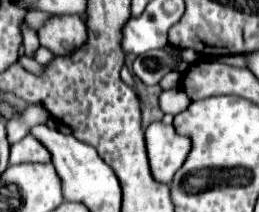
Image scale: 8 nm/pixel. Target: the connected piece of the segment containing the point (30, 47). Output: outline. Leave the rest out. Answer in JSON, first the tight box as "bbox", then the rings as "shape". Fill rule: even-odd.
{"bbox":[22,24,40,58],"shape":[[[22,24],[22,38],[24,38],[24,50],[26,50],[26,56],[34,58],[36,50],[40,48],[40,42],[38,42],[38,34],[34,30],[30,30],[26,24]]]}

